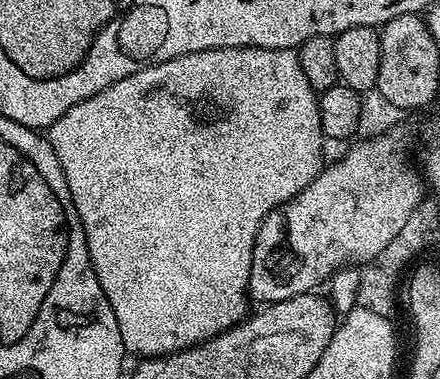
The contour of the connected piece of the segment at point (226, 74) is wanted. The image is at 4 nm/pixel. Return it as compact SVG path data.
M255 46L188 52L172 60L164 60L152 68L144 68L132 76L124 76L124 80L116 80L116 84L104 88L104 92L96 92L96 96L88 96L88 100L76 104L76 108L68 108L60 120L49 126L48 137L52 152L56 152L56 160L60 160L72 204L80 216L96 280L100 280L100 288L104 288L108 304L112 304L112 312L116 312L116 324L120 328L127 355L138 354L139 359L160 358L163 354L174 354L189 346L200 346L247 317L252 252L262 221L268 212L308 188L324 165L324 135L318 94L304 77L304 68L300 68L297 53L294 50Z

